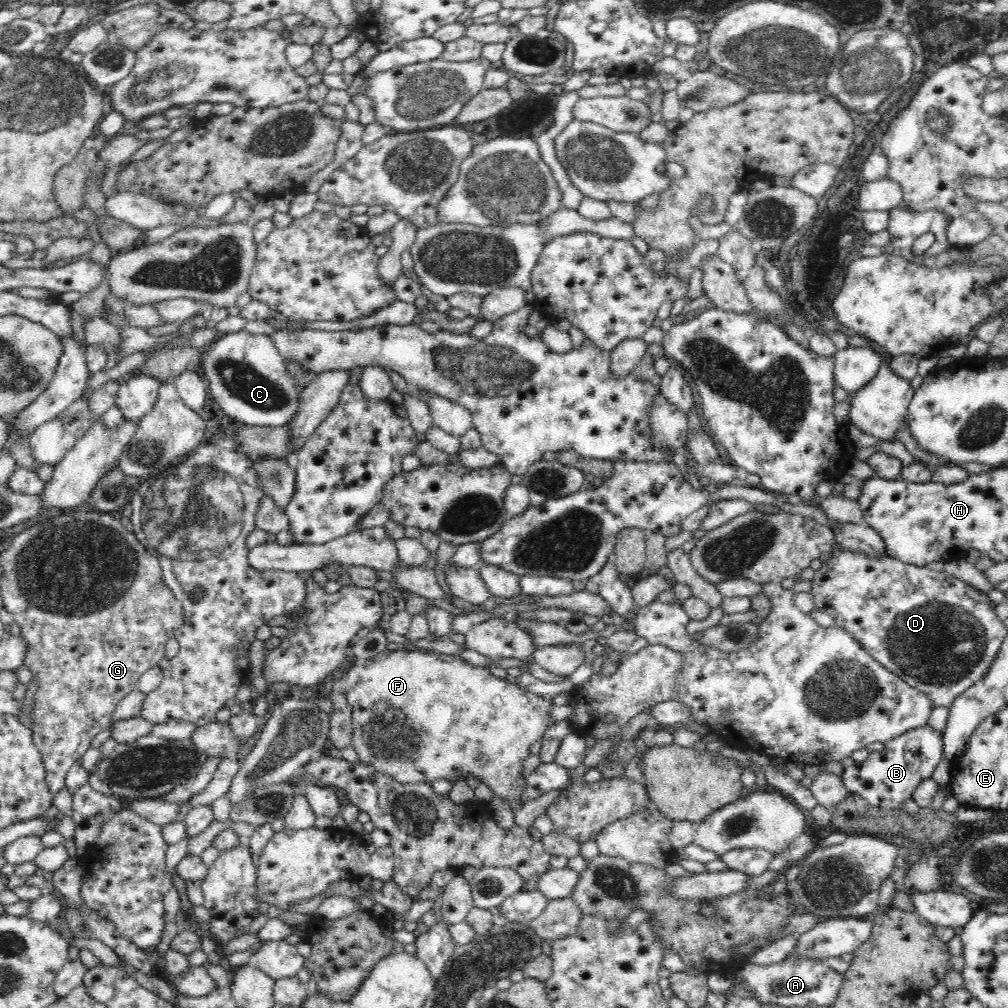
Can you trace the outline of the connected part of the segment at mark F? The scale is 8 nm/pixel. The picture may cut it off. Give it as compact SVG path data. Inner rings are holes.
M422 648L380 652L374 658L352 665L346 670L346 676L346 682L348 683L346 698L353 711L351 747L358 753L362 765L372 766L379 772L390 774L397 782L402 784L431 784L440 779L446 779L454 784L457 781L465 780L468 776L473 776L492 789L495 799L507 799L511 802L513 808L520 806L519 802L524 796L527 786L527 779L523 775L524 762L530 754L530 747L538 740L542 741L547 728L554 724L553 719L550 717L553 706L552 700L526 691L519 687L517 683L509 683L505 679L496 677L486 666L470 665L459 654L446 655Z

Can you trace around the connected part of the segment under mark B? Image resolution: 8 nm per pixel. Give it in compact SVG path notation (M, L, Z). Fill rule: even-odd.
M930 725L920 726L886 742L884 750L872 752L867 760L844 769L842 781L849 793L859 795L876 808L901 810L903 804L912 799L916 788L924 780L932 779L942 757L943 732Z

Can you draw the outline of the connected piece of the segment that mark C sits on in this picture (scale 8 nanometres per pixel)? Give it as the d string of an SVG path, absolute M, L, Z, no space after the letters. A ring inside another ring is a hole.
M242 329L220 335L220 338L204 352L201 375L206 377L208 393L220 408L235 422L250 426L286 426L295 417L302 389L297 388L296 379L288 373L286 360L276 350L272 337L266 334L252 334Z

